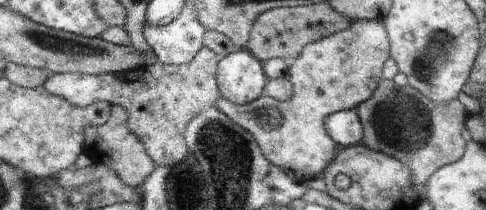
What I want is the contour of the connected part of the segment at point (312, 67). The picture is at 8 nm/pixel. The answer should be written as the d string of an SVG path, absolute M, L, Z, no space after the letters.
M358 19L351 22L351 25L339 33L330 35L309 45L306 45L300 56L289 62L288 78L293 84L293 97L289 101L270 100L260 96L256 101L248 105L234 105L226 99L220 98L216 107L222 111L230 120L239 124L244 130L253 134L256 142L259 143L261 153L278 168L286 171L298 182L308 181L322 173L332 162L338 152L338 145L326 132L326 118L332 113L355 109L367 98L372 96L380 81L382 69L386 58L389 57L389 38L385 26L381 20Z

